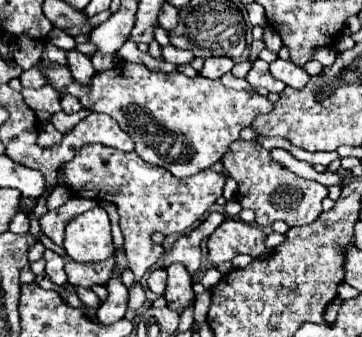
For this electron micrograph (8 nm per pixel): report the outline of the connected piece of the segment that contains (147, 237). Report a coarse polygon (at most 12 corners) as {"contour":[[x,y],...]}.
{"contour":[[82,146],[60,166],[74,196],[118,208],[128,308],[164,248],[222,196],[226,174],[184,182],[136,152]]}

